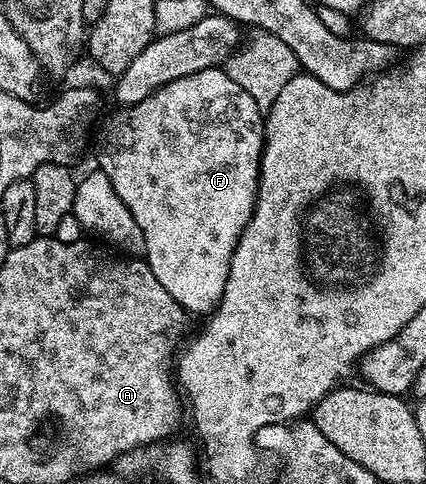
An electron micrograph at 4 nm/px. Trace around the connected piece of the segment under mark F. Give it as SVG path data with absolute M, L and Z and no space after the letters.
M219 67L196 71L192 75L184 75L167 85L162 85L149 101L138 104L133 113L134 117L128 118L127 121L112 122L99 135L97 168L104 175L108 175L112 187L120 195L120 199L124 199L124 205L128 207L128 211L132 211L136 223L140 223L140 231L146 244L144 260L148 263L152 275L156 275L160 287L164 287L164 291L168 291L168 295L172 295L172 299L176 299L176 303L180 303L187 314L209 314L218 306L218 300L224 295L234 248L248 219L254 213L254 201L258 198L258 170L262 168L262 144L266 141L264 111L258 106L256 99L252 99L252 95L248 95L248 91L244 91L244 87L236 83L236 79L227 75L225 68Z

